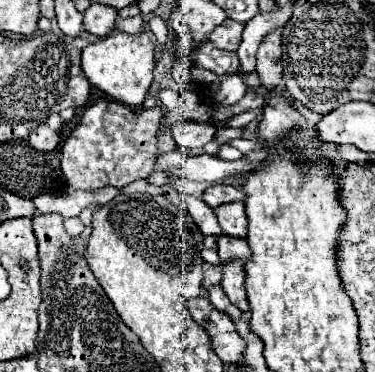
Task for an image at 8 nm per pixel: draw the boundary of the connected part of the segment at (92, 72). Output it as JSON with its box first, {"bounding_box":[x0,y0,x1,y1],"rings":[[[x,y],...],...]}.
{"bounding_box":[81,30,155,108],"rings":[[[115,30],[107,38],[83,48],[81,68],[93,86],[109,94],[113,100],[135,108],[143,104],[149,92],[149,86],[153,82],[155,46],[145,32],[141,32],[139,36],[131,36],[131,34]]]}

